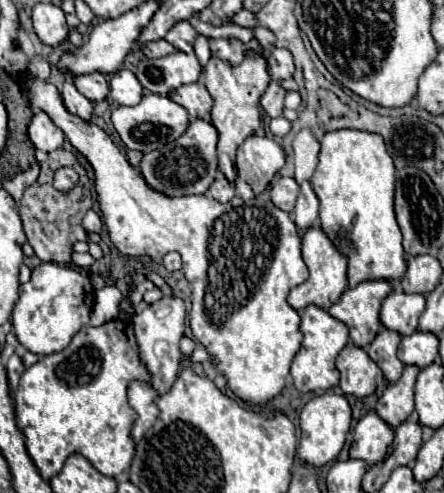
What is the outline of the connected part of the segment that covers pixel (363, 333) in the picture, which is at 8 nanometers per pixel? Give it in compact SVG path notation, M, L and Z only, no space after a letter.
M365 280L355 288L347 288L329 308L329 314L345 322L349 338L355 346L367 348L381 328L381 302L393 290L389 280Z

